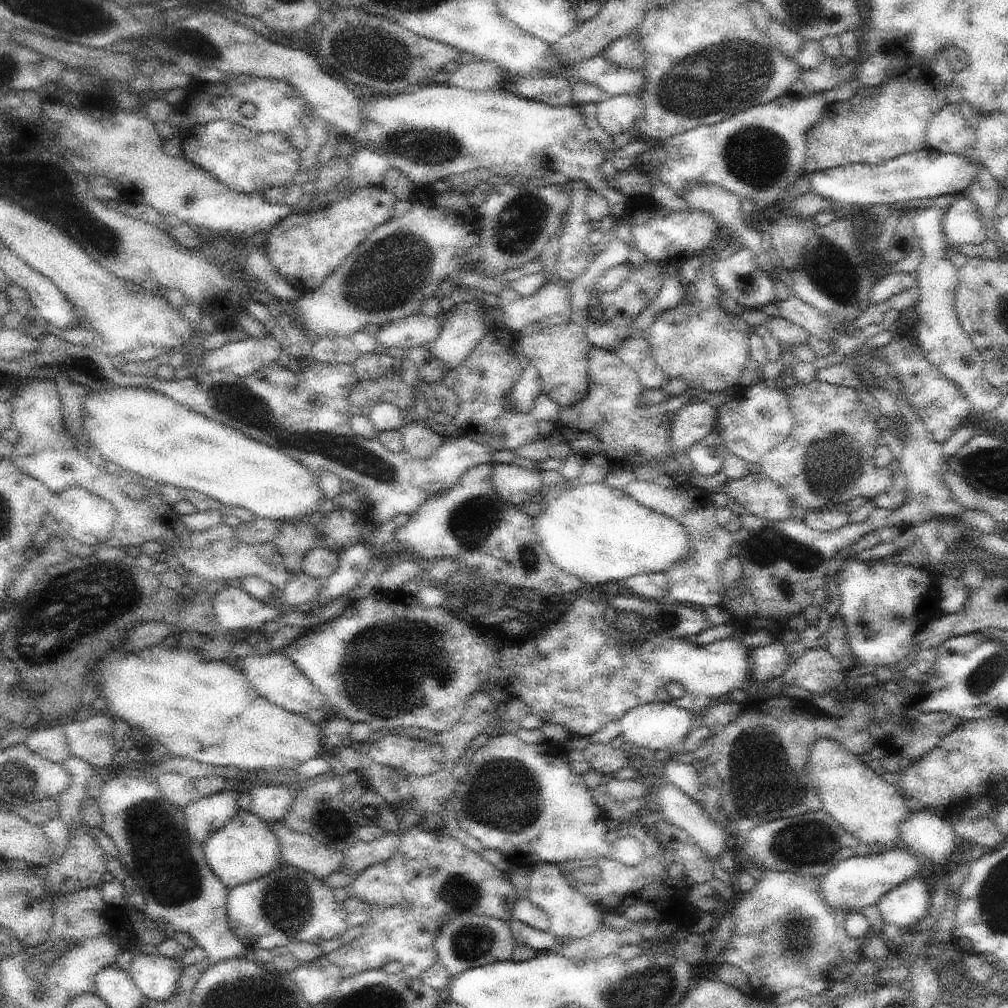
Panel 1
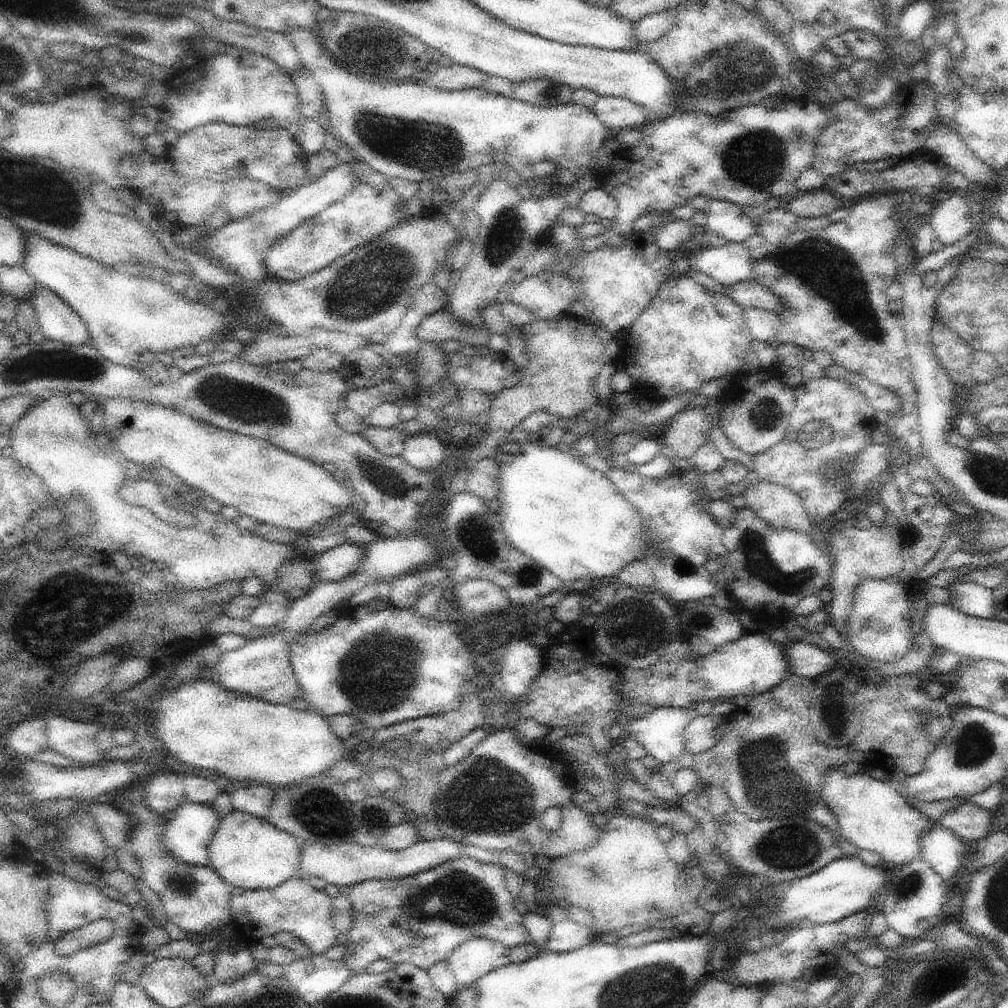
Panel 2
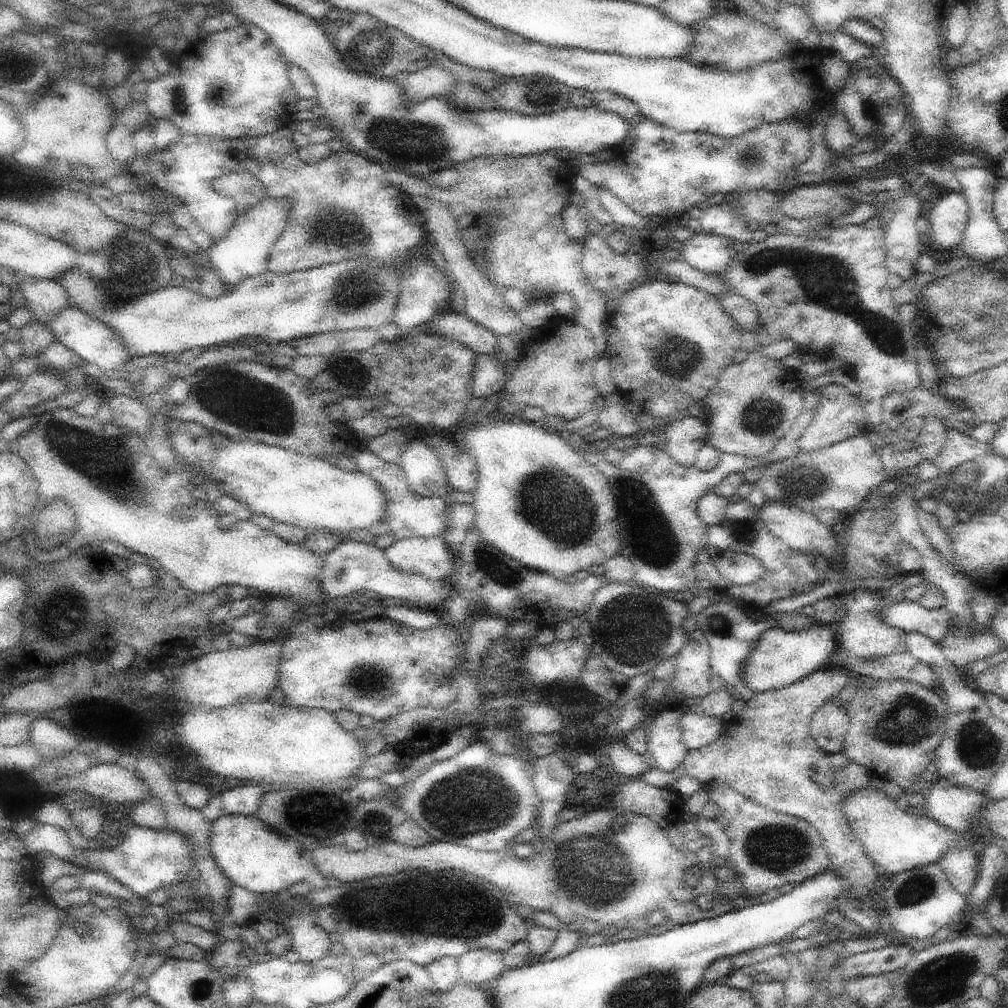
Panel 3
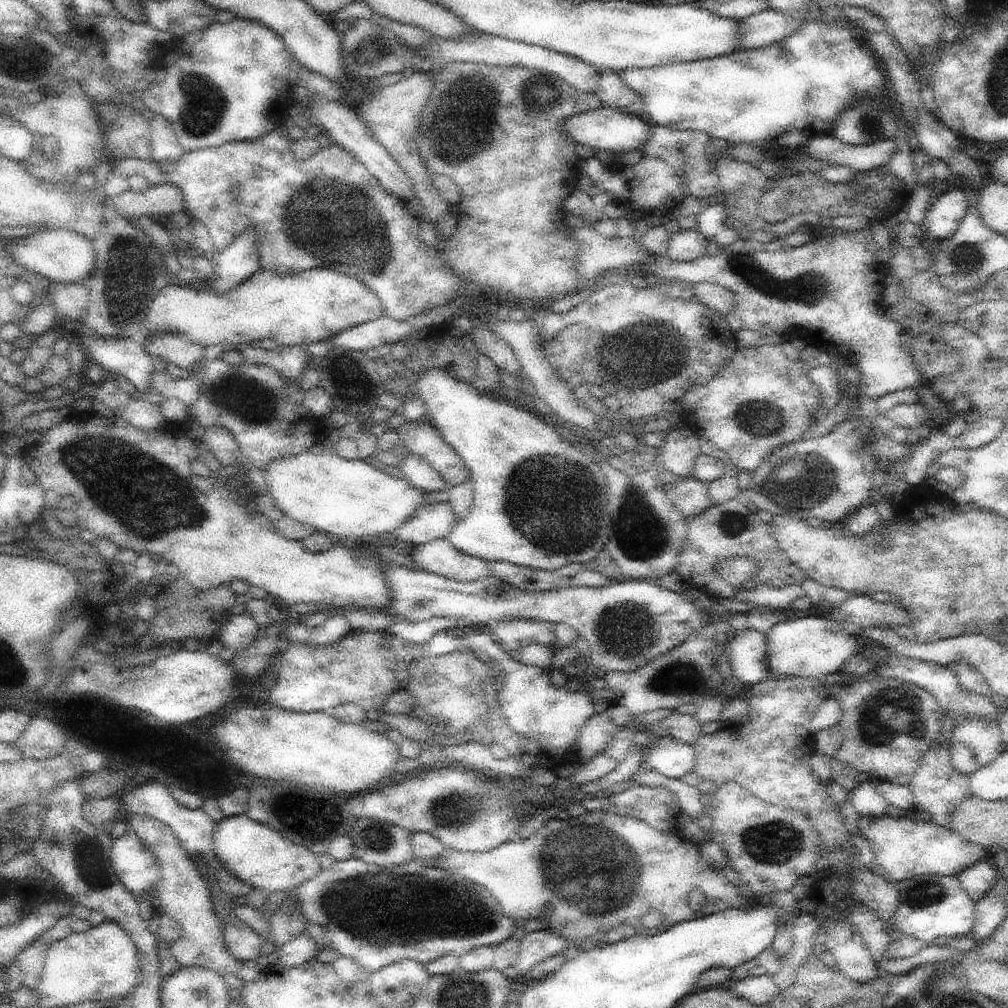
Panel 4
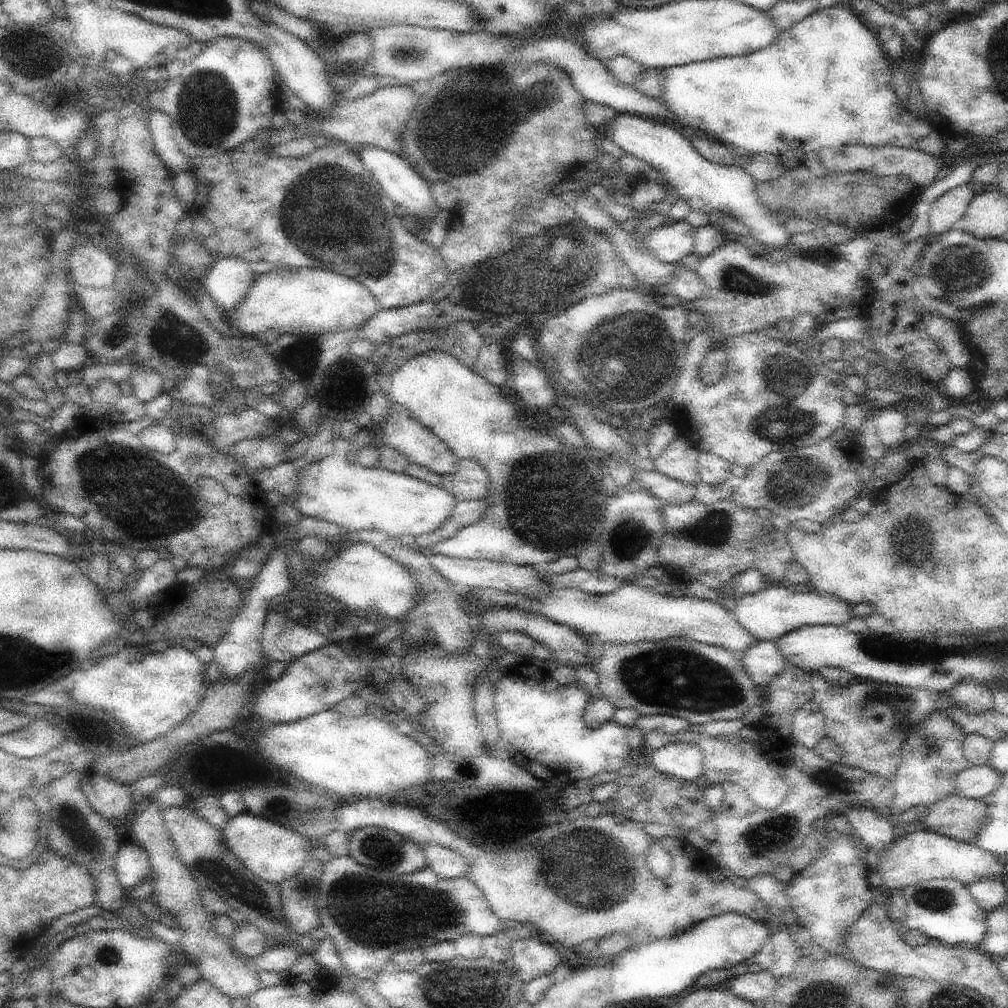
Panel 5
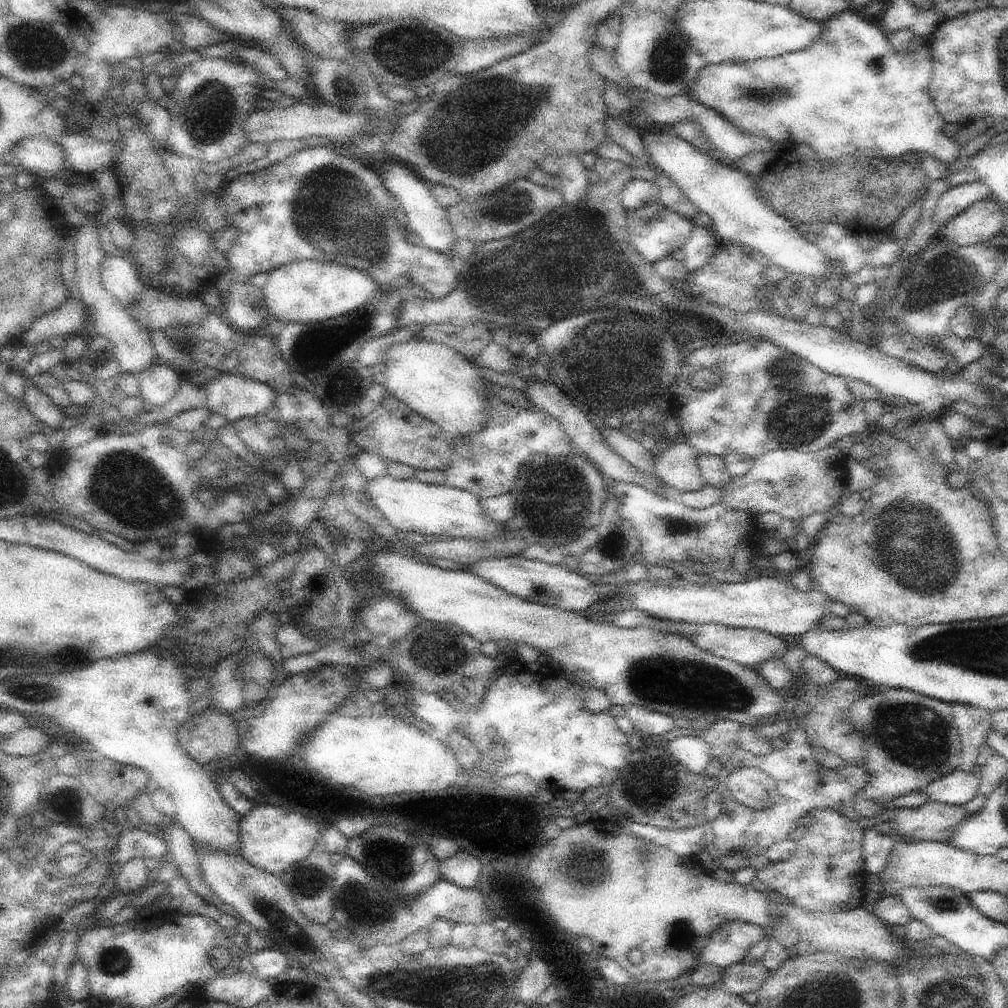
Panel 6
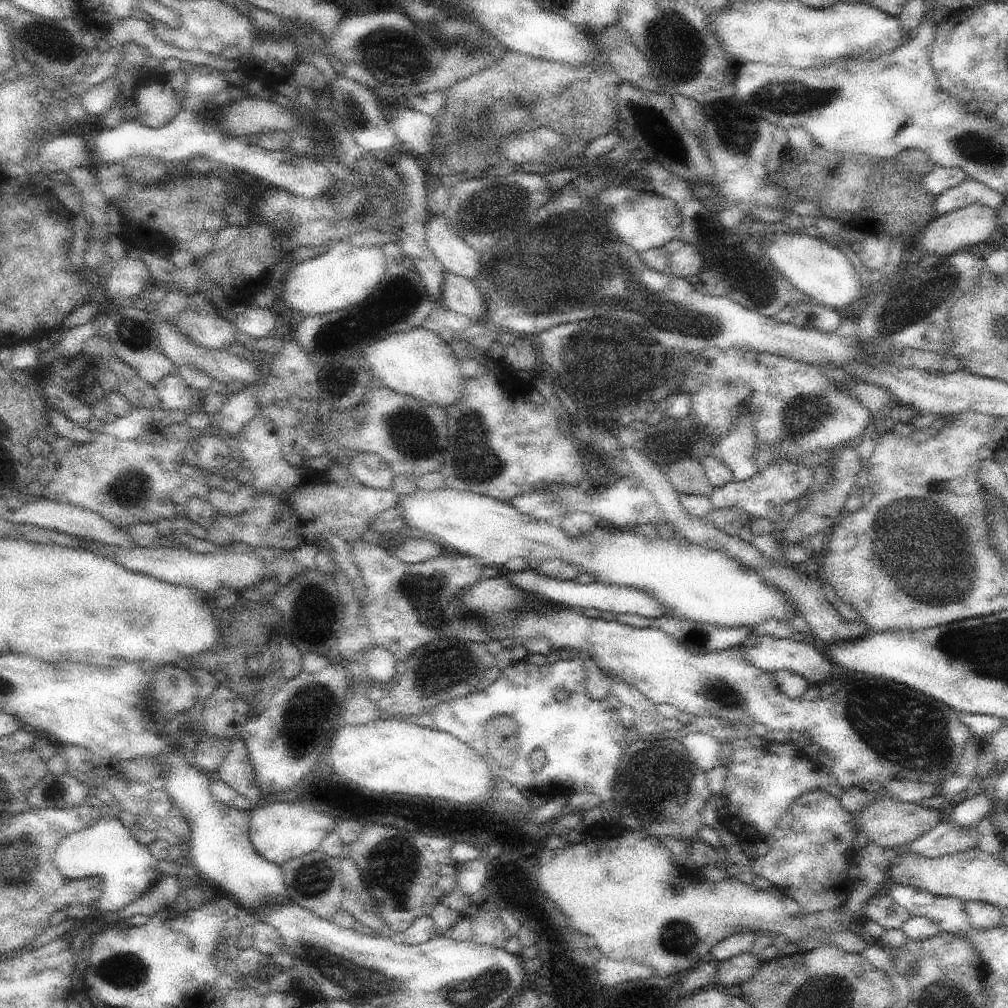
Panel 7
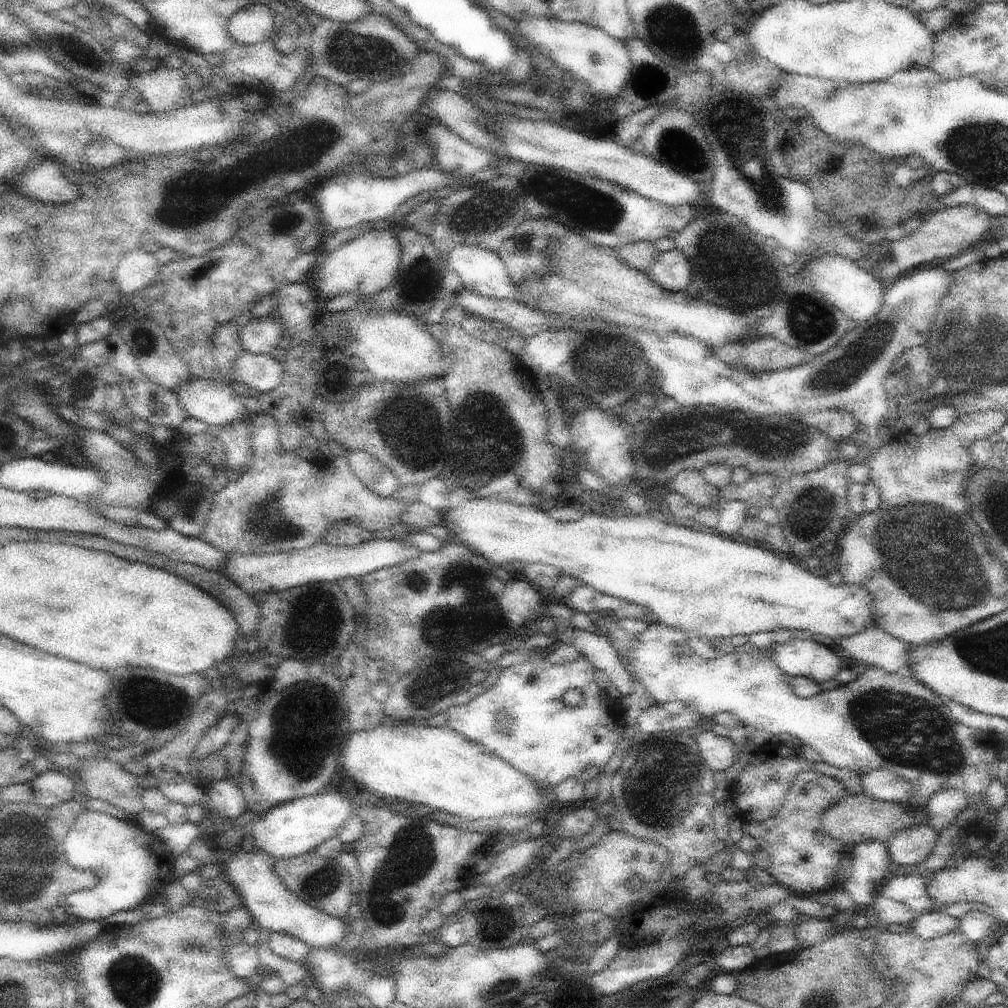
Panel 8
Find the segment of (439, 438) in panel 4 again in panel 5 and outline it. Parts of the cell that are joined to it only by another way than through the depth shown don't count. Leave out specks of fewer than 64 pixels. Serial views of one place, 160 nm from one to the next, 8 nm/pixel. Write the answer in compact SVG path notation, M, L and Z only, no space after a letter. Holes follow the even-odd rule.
M392 401L388 422L383 425L384 442L397 448L405 454L412 463L418 463L438 474L454 474L459 458L450 450L450 447L438 438L428 427L425 427L402 403Z

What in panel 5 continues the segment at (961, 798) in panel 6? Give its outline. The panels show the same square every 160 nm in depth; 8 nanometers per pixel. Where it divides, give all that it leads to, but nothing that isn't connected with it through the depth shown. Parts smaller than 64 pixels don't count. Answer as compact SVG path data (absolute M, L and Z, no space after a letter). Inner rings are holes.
M970 765L956 777L956 794L971 799L980 799L994 794L1002 784L1003 774L992 765Z

